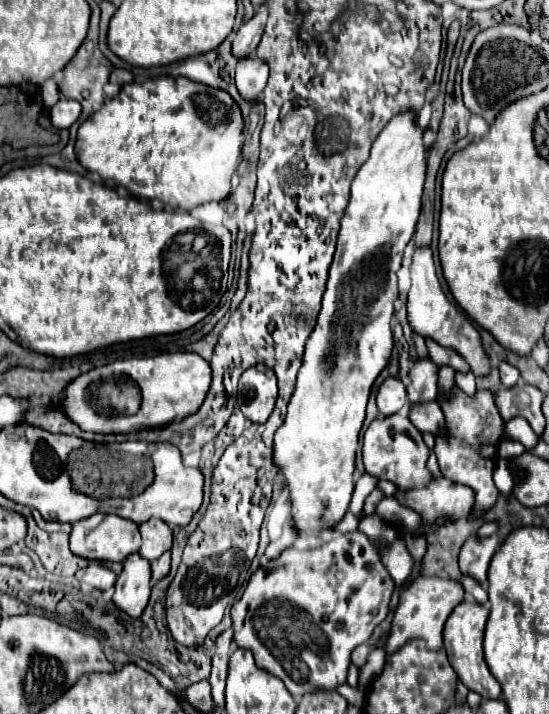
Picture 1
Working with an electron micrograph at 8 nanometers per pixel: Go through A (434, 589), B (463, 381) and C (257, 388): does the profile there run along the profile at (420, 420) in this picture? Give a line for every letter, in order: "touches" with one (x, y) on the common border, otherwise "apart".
A: apart
B: apart
C: apart

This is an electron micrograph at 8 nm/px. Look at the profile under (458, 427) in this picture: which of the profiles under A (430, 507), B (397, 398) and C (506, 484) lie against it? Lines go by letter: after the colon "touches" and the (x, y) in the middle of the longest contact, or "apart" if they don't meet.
A: touches (467, 486)
B: apart
C: touches (492, 477)

